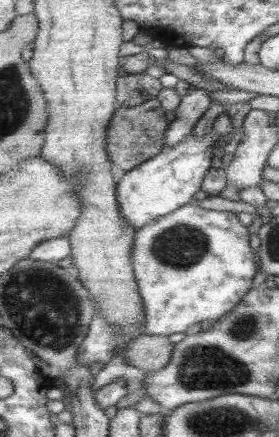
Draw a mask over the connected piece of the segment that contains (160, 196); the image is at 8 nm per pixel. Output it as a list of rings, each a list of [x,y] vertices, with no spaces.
[[[226,112],[214,121],[211,137],[186,137],[175,146],[164,148],[148,161],[143,161],[138,167],[127,171],[116,185],[116,198],[123,220],[138,231],[144,225],[193,202],[194,195],[200,191],[204,175],[212,168],[214,149],[223,141],[224,135],[233,133],[232,129],[231,119]]]

